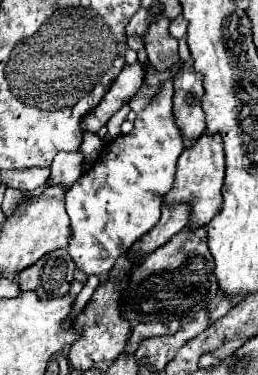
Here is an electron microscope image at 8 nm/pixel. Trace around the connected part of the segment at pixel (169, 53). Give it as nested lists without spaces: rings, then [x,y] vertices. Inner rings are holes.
[[[159,17],[155,23],[151,23],[149,33],[143,37],[147,57],[149,57],[149,65],[157,73],[167,71],[169,67],[173,67],[179,61],[179,57],[177,57],[177,41],[169,39],[169,35],[165,35],[167,27],[169,27],[169,19]]]

